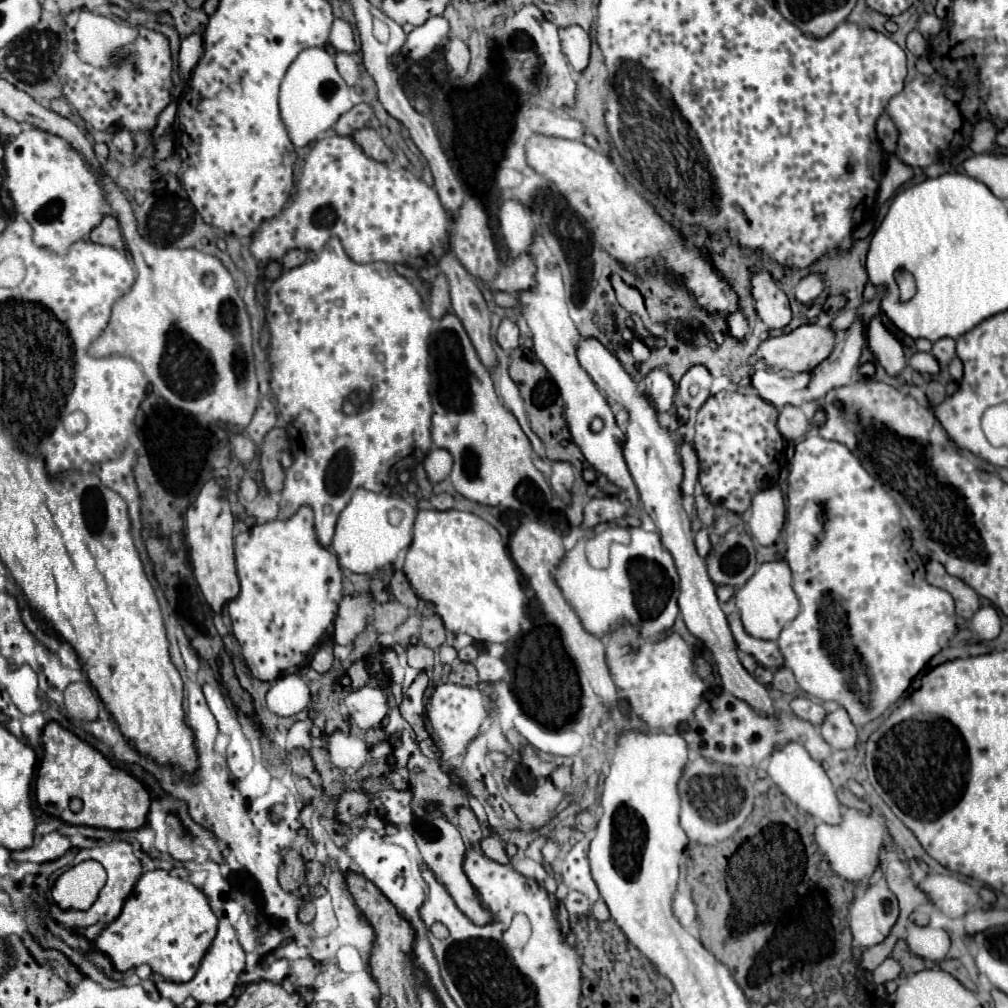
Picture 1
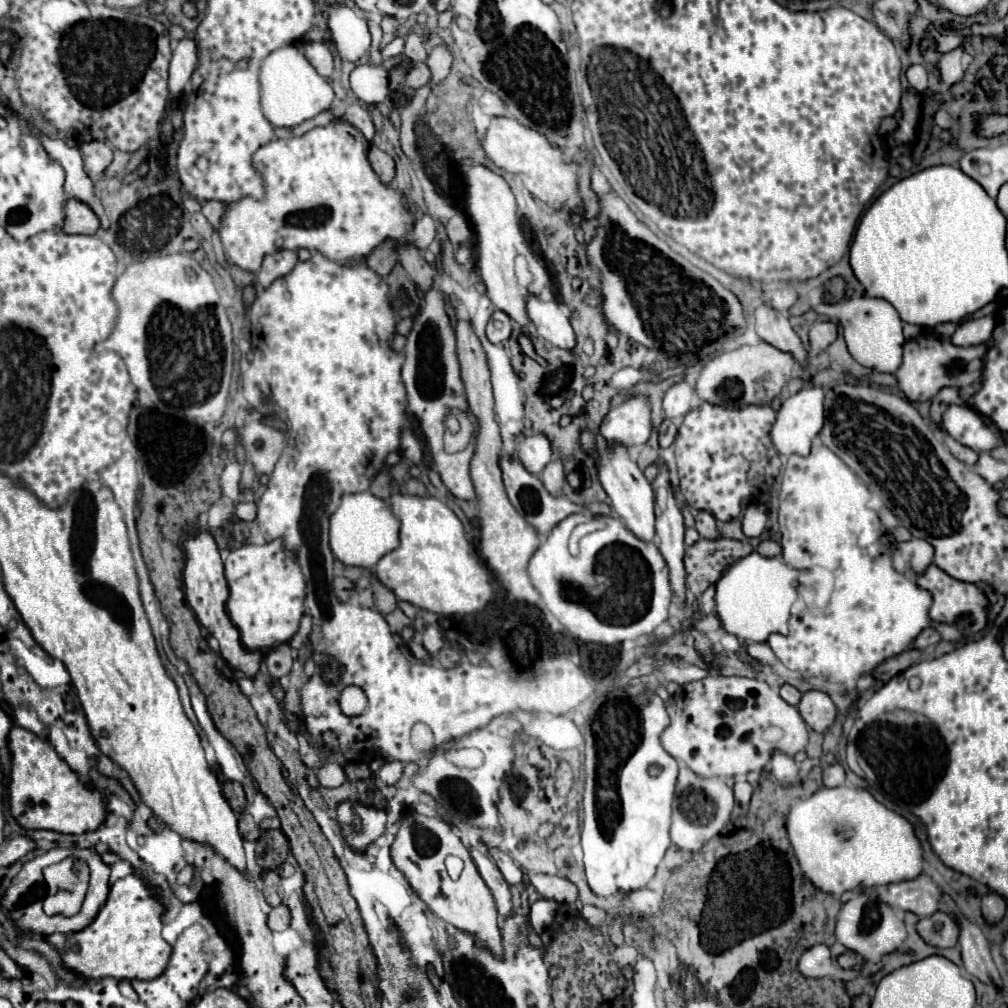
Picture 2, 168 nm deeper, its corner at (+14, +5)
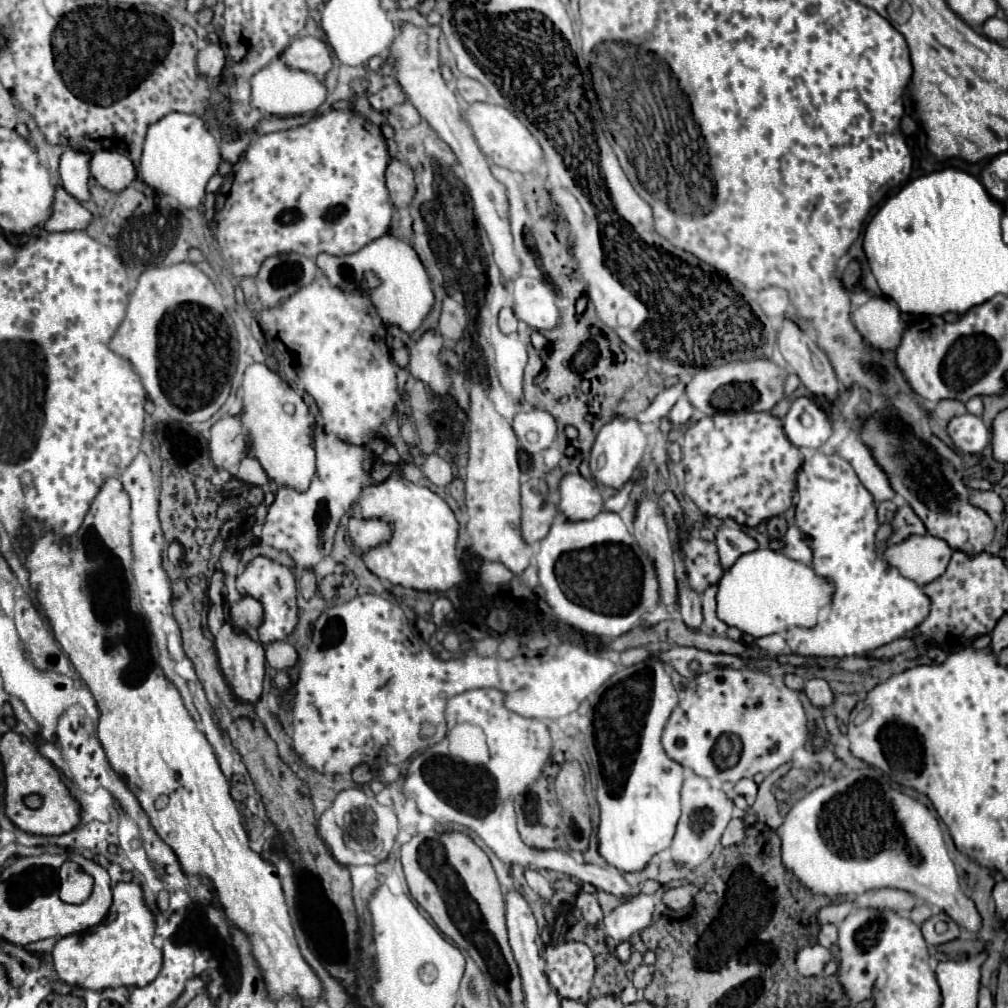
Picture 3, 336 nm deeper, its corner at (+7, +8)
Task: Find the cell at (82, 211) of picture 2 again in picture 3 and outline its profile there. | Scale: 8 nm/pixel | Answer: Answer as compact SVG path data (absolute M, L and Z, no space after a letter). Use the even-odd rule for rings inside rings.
M57 187L53 213L45 223L47 231L79 231L87 229L93 221L93 215L63 187Z

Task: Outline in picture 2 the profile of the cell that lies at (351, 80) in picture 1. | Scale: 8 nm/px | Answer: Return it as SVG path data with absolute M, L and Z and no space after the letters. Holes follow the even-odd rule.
M304 42L302 52L308 58L308 62L312 62L312 66L316 68L316 72L320 76L328 78L334 72L334 56L332 56L332 50L328 48L328 44L324 44L324 42Z

